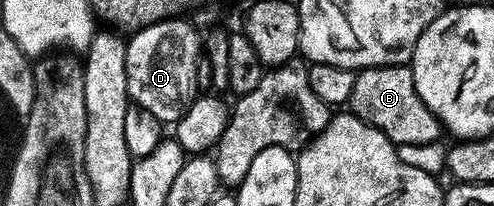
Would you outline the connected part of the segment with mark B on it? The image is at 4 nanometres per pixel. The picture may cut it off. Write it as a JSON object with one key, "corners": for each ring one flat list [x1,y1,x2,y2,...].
{"corners":[[367,66,356,71,355,88,347,106,358,118,363,119,388,136,397,146,426,145,437,142,443,134,441,121,423,104,415,88,412,69,404,66]]}

